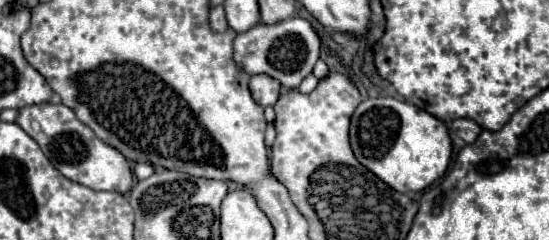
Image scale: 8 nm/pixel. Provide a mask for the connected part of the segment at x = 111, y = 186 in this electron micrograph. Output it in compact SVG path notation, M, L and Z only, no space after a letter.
M40 103L20 109L20 117L16 121L46 153L46 157L54 163L54 167L68 179L82 183L94 191L114 191L114 193L130 193L134 177L126 157L114 147L102 143L94 131L78 121L74 111L64 103Z

